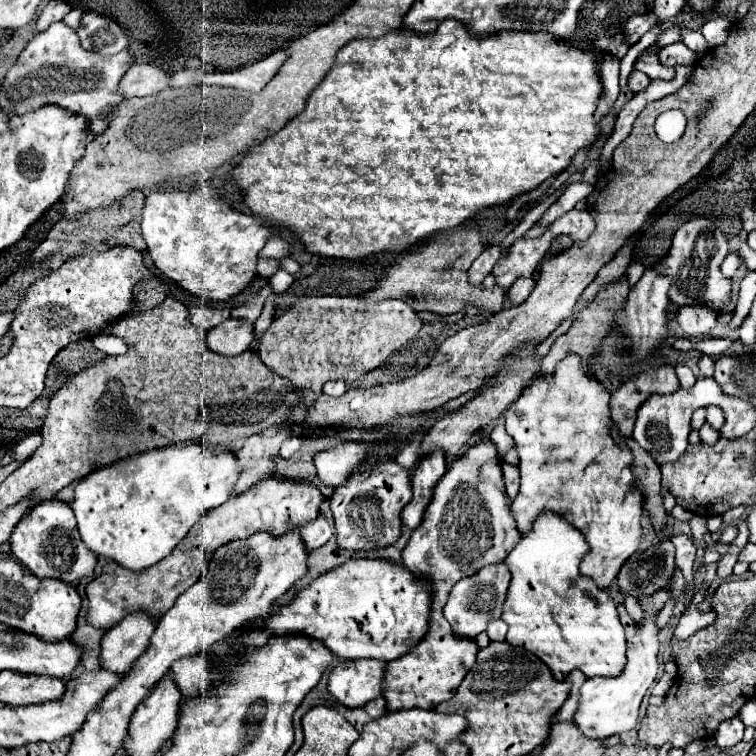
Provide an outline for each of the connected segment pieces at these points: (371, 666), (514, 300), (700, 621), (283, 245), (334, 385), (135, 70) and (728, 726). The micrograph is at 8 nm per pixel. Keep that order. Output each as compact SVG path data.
M344 660L328 678L330 694L348 708L364 706L382 696L386 662L382 660Z
M518 278L518 280L508 288L508 292L506 292L510 304L512 304L512 306L522 304L522 302L532 294L534 286L536 286L536 280L534 280L534 278Z
M692 602L692 604L684 610L684 614L682 614L682 618L680 618L678 626L676 626L676 638L686 640L686 638L690 638L694 632L698 632L698 630L706 628L708 624L712 624L712 620L714 620L714 614L712 614L712 612L698 612L698 610L696 610L696 604Z
M272 236L272 238L264 244L264 248L262 248L262 252L260 252L260 258L274 258L274 260L278 260L278 258L284 258L284 256L288 256L288 254L290 254L288 242L286 242L284 238L280 238L280 236Z
M342 380L326 382L322 390L324 390L324 394L328 394L328 396L342 396L342 394L346 392L346 382L342 382Z
M134 64L120 82L118 92L124 98L152 96L170 86L170 74L152 64Z
M736 716L728 722L720 722L716 734L714 734L714 740L716 740L716 746L720 748L732 748L734 744L738 744L744 736L744 724L742 720Z

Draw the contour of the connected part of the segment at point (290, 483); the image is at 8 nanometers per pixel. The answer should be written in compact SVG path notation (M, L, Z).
M274 474L272 478L264 478L264 482L258 482L258 486L252 486L246 492L230 498L216 510L208 510L208 514L204 514L196 522L196 526L192 526L192 530L176 546L176 550L172 550L170 556L150 566L148 570L128 570L128 576L104 572L98 578L94 578L86 586L86 596L90 602L86 614L88 624L94 628L108 630L116 626L118 620L122 620L126 614L142 608L152 610L152 614L156 616L162 616L174 604L174 600L204 574L218 546L232 542L236 538L248 538L250 534L256 534L260 530L266 530L270 534L284 534L296 526L300 528L308 520L318 516L320 504L320 490L306 480L292 480L278 474Z

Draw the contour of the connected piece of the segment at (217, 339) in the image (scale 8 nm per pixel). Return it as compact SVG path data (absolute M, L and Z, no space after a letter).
M228 318L208 332L208 346L212 352L236 356L254 342L254 322L246 318Z

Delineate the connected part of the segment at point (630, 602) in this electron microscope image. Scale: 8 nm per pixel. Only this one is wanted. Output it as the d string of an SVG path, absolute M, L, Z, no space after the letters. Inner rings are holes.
M624 594L624 606L626 606L626 610L628 610L628 614L636 620L636 622L640 622L640 620L644 620L644 614L642 614L642 608L640 608L640 604L638 604L638 600L634 598L634 596L630 596L630 594Z

